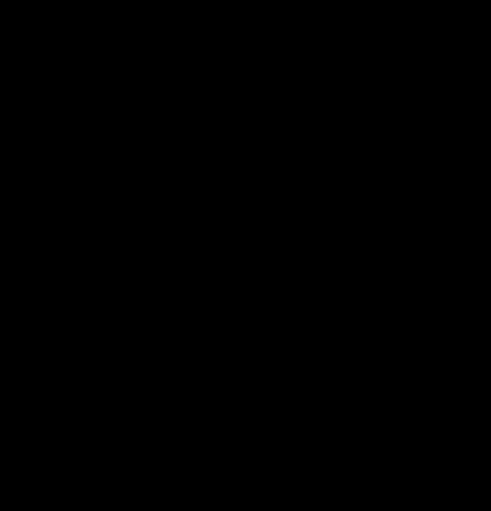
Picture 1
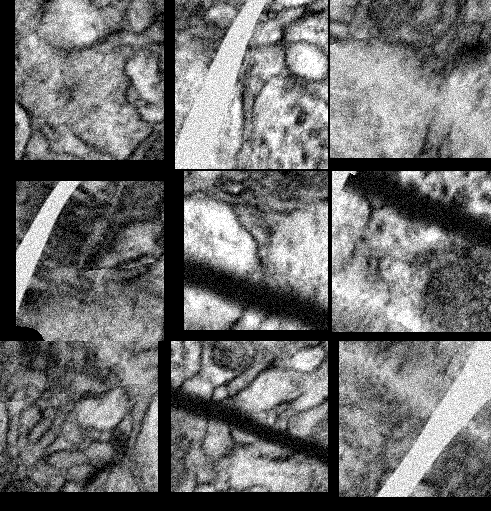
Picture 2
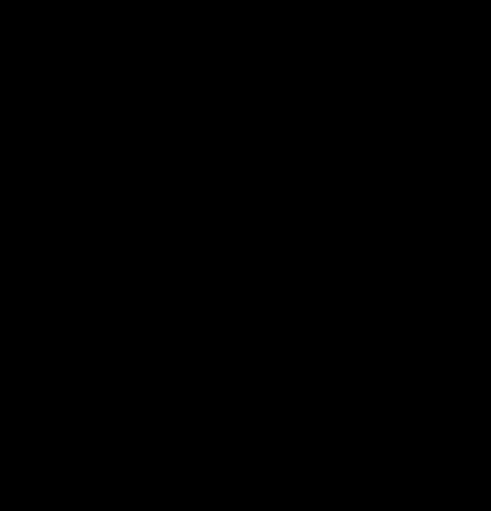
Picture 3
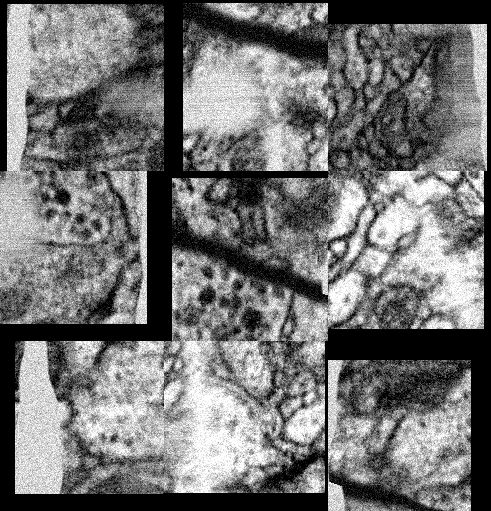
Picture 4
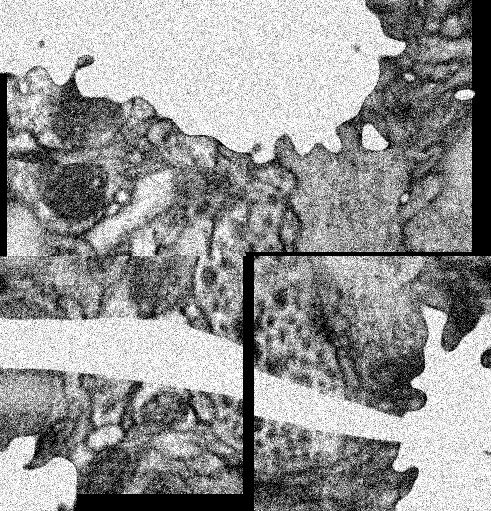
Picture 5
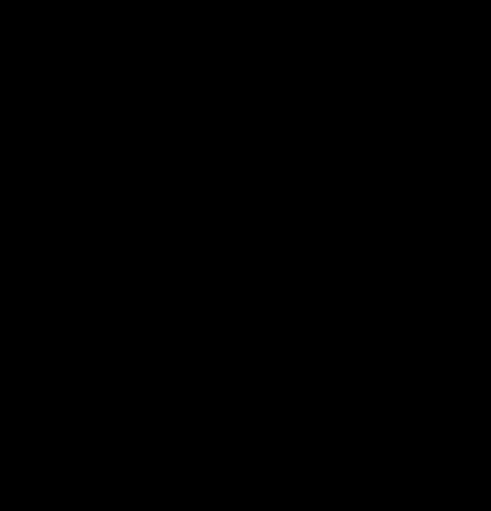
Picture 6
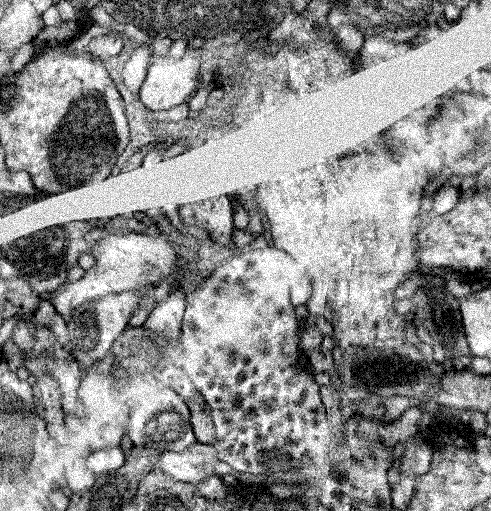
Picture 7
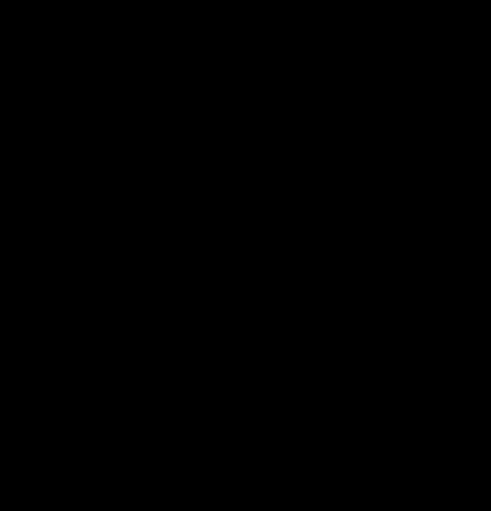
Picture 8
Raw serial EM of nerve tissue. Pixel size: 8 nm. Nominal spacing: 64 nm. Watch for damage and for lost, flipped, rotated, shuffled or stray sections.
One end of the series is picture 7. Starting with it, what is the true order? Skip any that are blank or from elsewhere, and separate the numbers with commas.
7, 5, 2, 4

